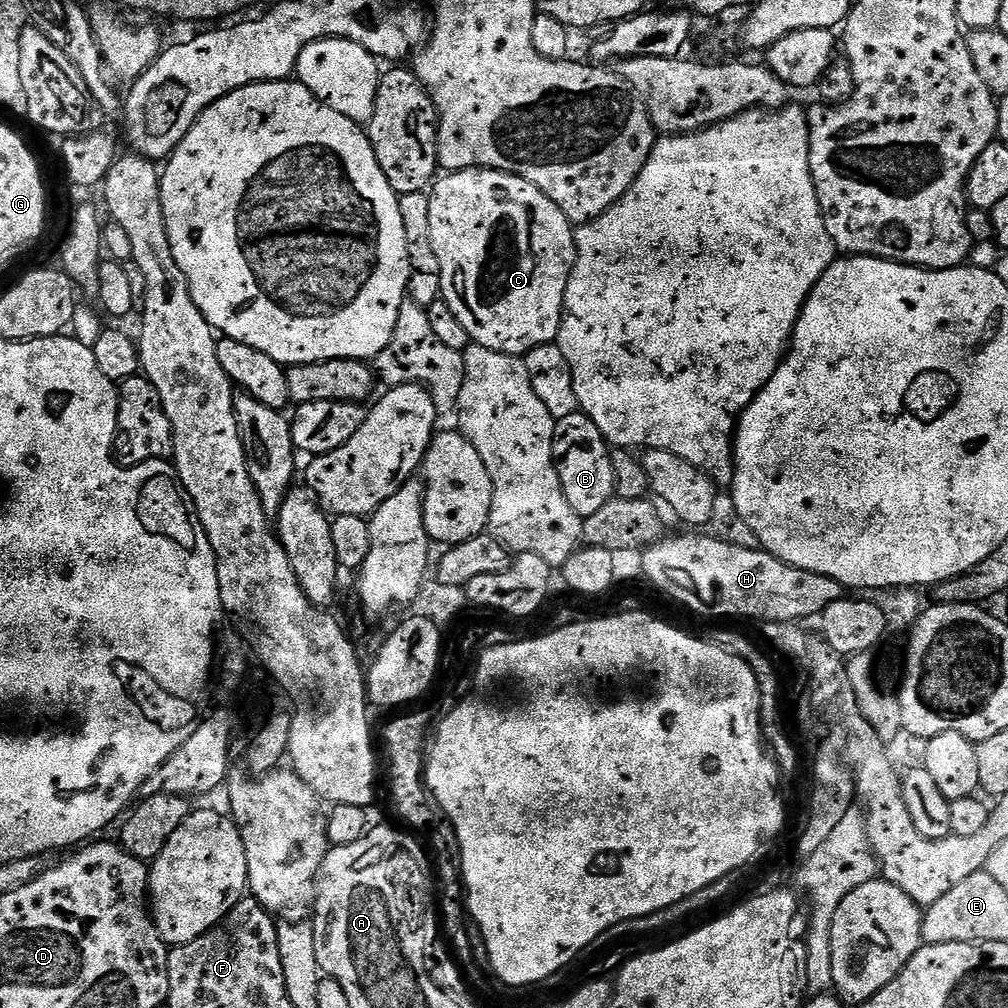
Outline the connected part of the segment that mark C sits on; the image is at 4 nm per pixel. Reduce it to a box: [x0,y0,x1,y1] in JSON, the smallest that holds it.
[430,168,576,357]

